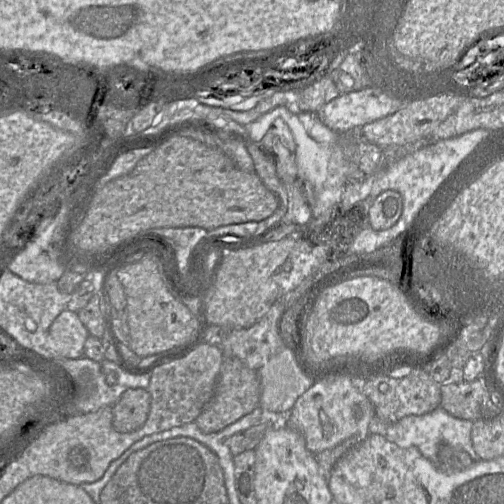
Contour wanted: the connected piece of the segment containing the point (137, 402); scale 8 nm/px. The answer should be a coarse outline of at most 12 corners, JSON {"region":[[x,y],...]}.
{"region":[[127,389],[112,406],[120,433],[139,429],[150,412],[151,395]]}

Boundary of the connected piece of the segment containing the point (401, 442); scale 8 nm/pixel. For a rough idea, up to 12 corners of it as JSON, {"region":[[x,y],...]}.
{"region":[[439,406],[387,423],[384,437],[436,462],[441,444],[480,460],[472,421]]}

